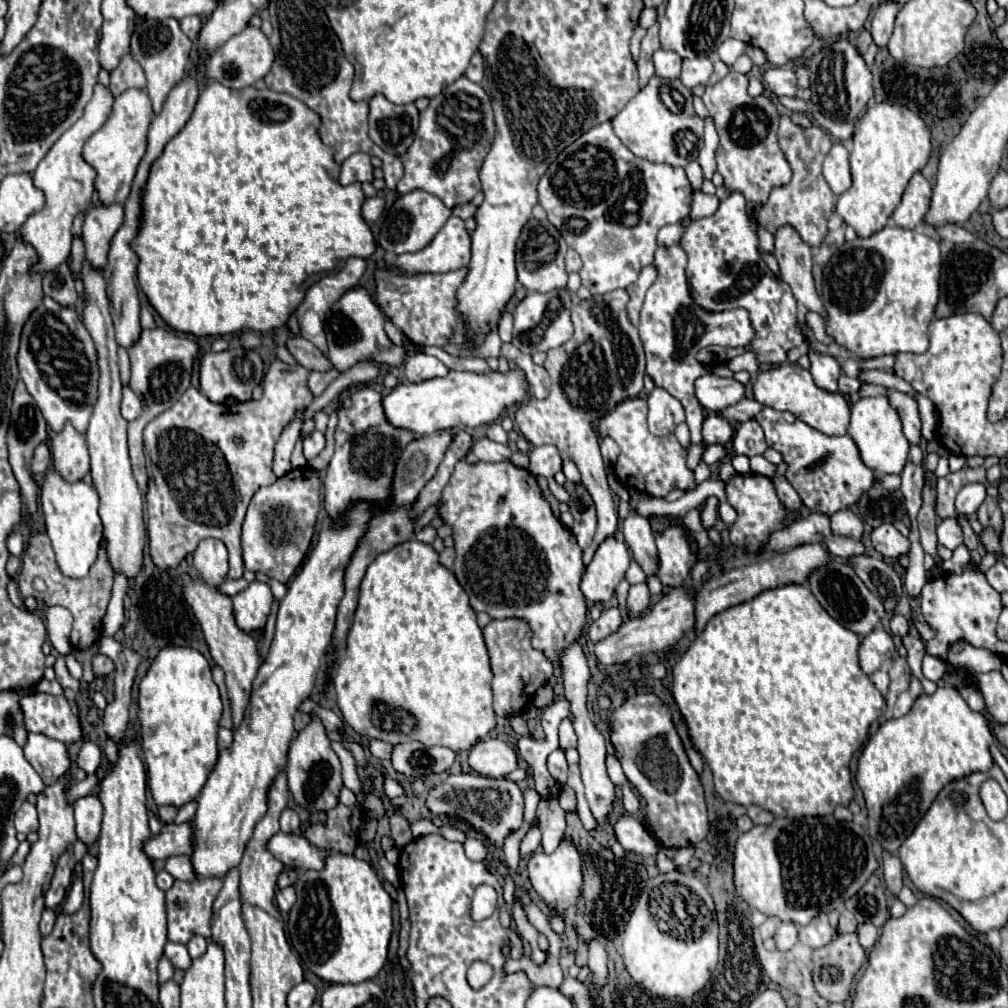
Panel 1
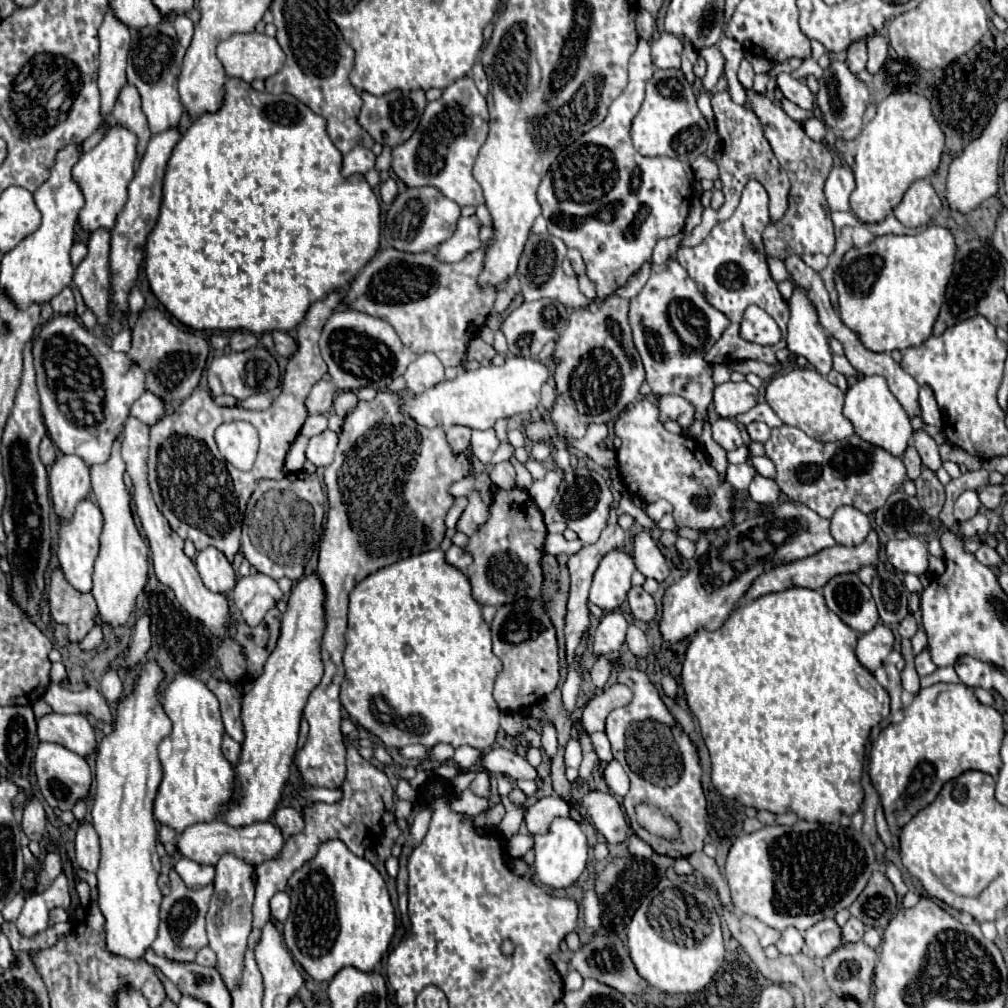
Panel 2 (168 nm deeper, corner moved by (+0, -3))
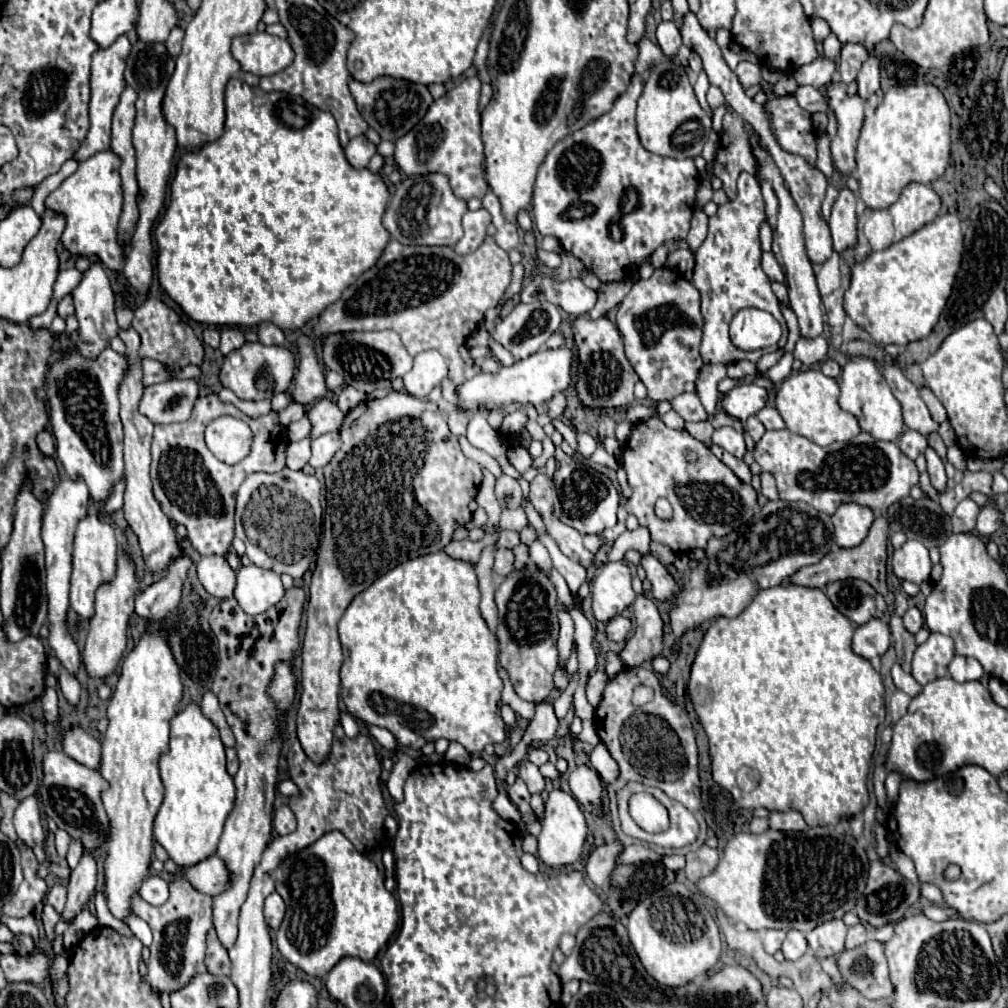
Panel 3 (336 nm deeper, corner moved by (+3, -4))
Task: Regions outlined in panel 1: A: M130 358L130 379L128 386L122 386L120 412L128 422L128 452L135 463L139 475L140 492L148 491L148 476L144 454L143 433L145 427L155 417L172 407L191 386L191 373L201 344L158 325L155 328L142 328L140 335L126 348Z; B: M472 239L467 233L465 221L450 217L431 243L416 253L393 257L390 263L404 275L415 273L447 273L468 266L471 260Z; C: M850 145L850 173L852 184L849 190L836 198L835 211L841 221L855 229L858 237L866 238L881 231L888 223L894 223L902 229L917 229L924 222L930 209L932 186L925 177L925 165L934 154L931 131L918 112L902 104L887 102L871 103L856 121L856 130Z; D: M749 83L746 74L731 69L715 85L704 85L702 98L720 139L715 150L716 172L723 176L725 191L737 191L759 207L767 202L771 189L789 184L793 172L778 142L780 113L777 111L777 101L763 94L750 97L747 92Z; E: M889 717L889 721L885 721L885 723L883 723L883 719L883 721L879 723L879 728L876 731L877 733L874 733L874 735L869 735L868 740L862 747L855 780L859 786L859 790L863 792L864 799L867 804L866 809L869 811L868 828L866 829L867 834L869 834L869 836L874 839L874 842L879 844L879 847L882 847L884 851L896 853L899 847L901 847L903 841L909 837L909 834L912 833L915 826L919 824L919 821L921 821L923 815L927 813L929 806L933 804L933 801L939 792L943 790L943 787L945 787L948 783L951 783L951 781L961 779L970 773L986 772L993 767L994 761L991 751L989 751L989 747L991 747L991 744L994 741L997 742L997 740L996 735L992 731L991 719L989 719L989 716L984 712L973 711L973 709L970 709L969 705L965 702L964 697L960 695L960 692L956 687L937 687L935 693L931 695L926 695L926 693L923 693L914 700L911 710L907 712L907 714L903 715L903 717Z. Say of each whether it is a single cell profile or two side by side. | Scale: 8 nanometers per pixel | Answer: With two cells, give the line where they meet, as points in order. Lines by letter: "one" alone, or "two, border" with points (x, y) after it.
A: two, border (128, 385), (141, 399), (142, 404), (142, 411), (138, 417), (128, 422)
B: one
C: two, border (922, 172), (916, 171), (910, 177), (899, 202), (891, 213), (891, 220)
D: one
E: one

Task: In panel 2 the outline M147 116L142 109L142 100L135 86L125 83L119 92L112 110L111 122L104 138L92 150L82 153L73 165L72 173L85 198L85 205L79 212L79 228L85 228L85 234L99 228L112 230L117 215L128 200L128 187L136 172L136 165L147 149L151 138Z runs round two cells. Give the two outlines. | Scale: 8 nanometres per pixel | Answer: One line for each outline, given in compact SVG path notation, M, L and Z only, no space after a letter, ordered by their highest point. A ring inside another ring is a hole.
M125 83L119 92L112 110L111 121L118 122L136 134L138 157L143 157L152 133L142 109L139 92L132 84Z
M111 121L101 142L92 150L82 153L81 158L73 165L73 176L85 198L85 205L78 217L79 228L83 226L85 234L99 228L112 230L117 215L128 200L128 187L139 161L137 143L135 133L118 122Z

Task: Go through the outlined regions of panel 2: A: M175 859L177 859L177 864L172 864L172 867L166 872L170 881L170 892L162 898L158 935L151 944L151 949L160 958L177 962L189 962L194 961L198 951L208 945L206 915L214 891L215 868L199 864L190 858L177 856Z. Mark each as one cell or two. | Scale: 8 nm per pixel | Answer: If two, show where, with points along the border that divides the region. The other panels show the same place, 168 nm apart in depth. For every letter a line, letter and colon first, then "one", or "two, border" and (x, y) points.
A: two, border (172, 866), (180, 879), (191, 889), (198, 889), (204, 885), (212, 884)

